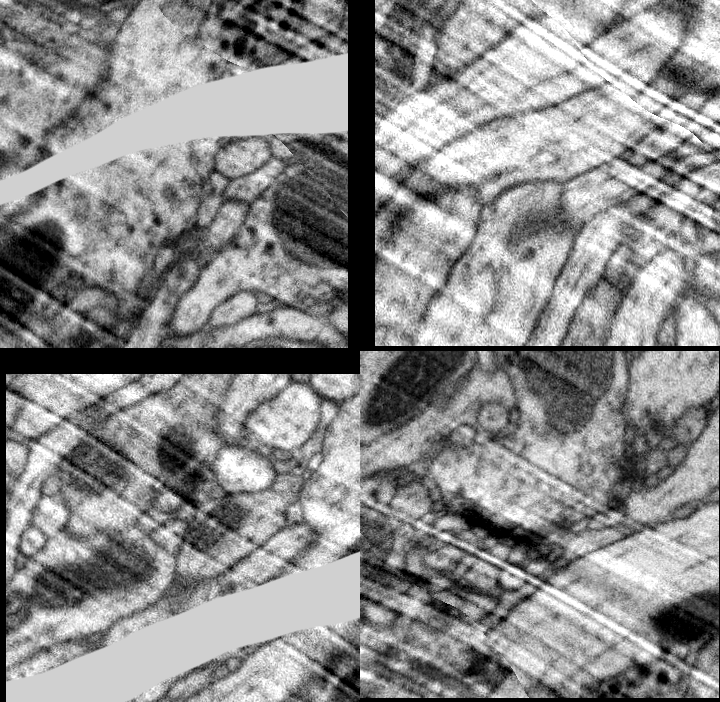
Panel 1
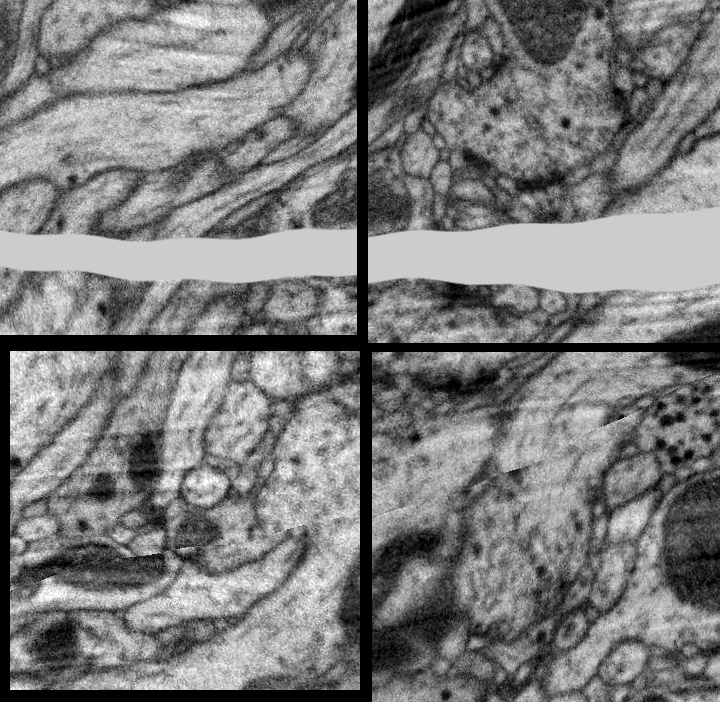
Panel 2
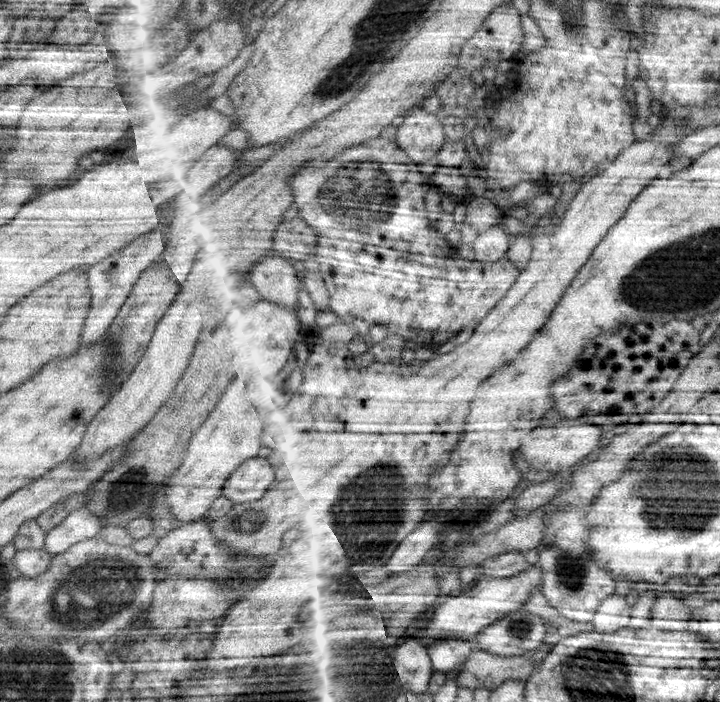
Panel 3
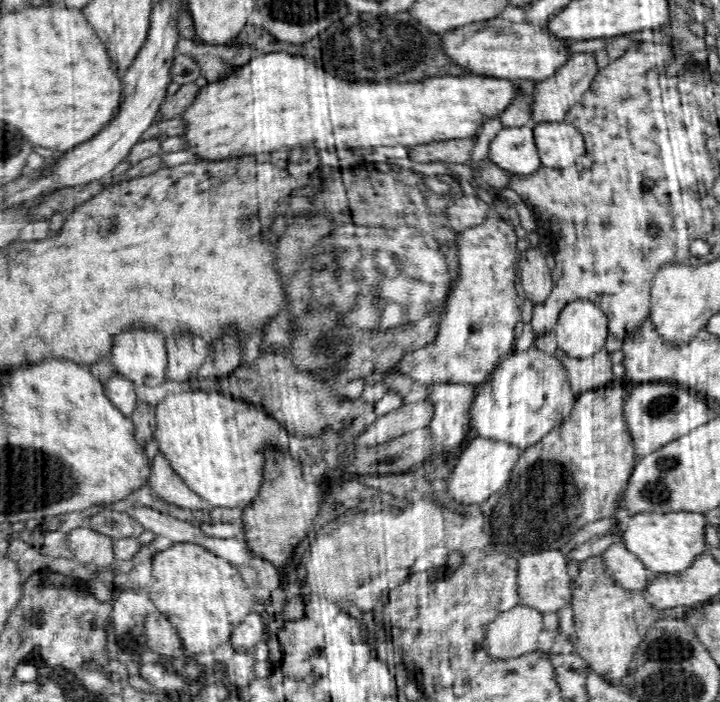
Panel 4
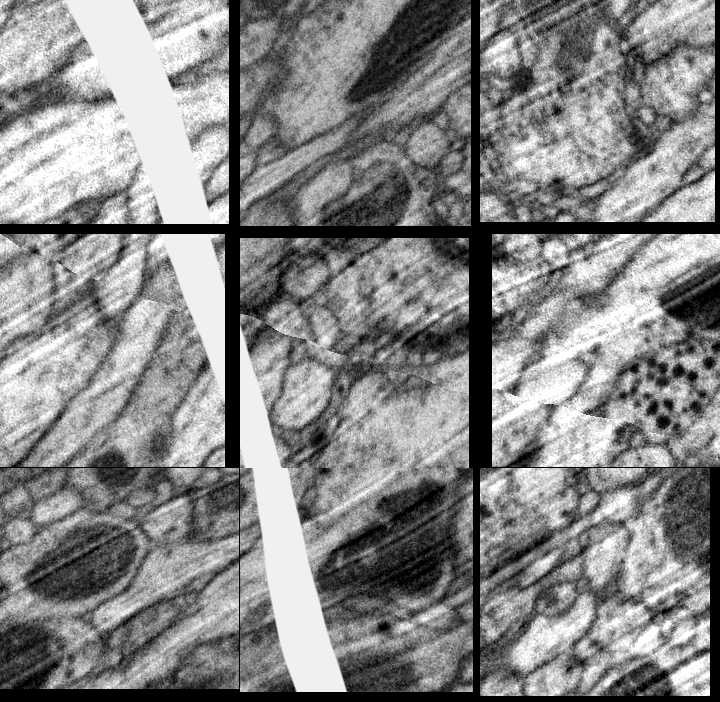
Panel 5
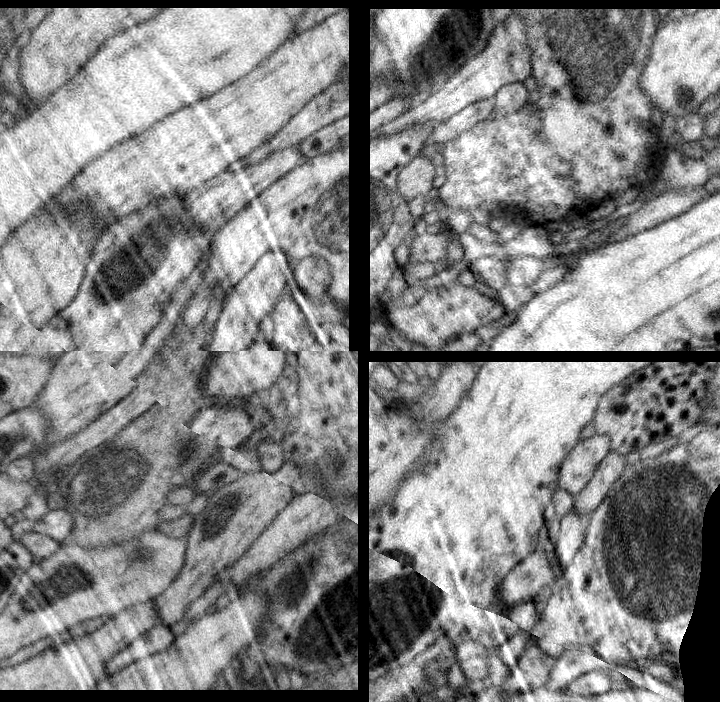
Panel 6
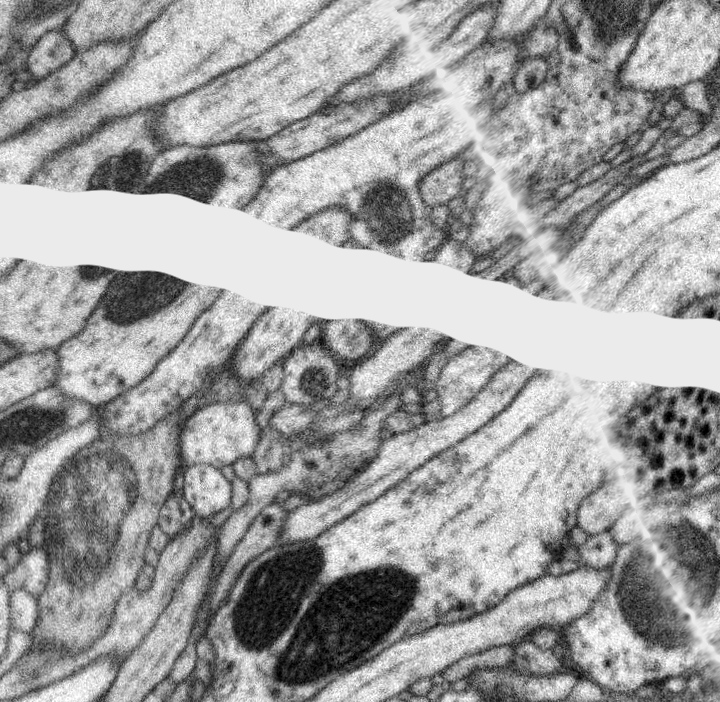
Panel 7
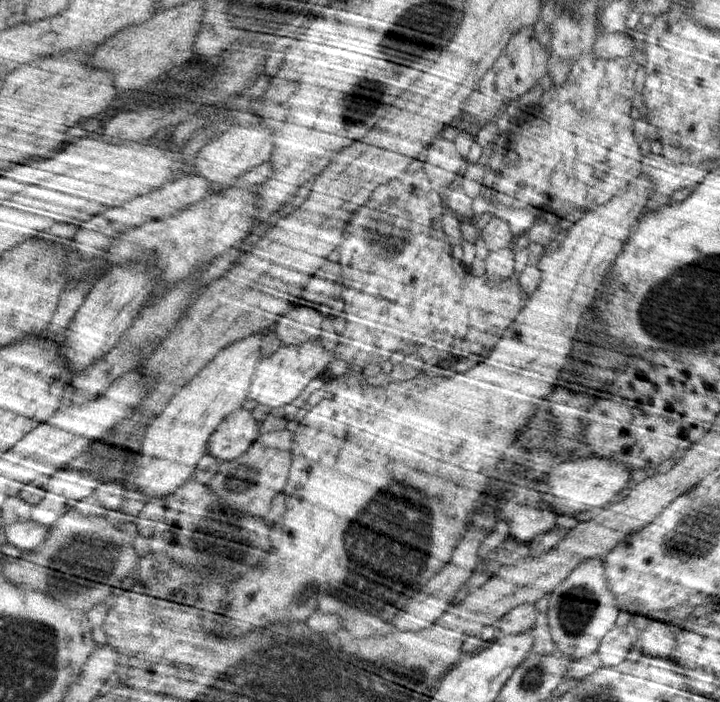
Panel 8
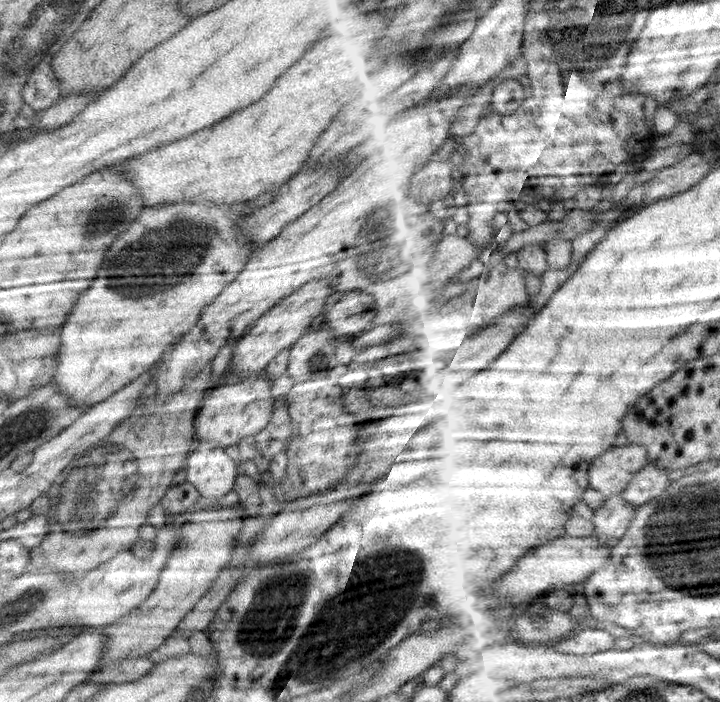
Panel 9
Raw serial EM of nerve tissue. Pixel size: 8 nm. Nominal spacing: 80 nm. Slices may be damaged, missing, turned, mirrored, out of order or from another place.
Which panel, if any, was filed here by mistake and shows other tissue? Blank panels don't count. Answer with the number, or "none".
4

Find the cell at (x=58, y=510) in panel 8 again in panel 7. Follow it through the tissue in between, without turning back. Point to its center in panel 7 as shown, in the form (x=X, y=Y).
(x=35, y=572)

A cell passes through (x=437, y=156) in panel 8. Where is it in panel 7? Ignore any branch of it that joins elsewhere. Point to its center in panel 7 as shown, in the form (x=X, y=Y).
(x=437, y=189)

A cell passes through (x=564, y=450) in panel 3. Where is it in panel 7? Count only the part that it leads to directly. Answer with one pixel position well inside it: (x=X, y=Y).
(x=597, y=512)

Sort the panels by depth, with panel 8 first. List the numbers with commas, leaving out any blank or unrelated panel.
8, 3, 5, 2, 1, 6, 9, 7

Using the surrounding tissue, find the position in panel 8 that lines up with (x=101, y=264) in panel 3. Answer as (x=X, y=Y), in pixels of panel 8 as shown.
(x=87, y=227)

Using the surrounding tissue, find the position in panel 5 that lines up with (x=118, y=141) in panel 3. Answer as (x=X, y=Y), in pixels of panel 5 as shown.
(x=54, y=84)

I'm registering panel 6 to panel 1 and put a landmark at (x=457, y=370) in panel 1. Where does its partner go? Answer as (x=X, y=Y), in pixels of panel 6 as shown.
(x=476, y=48)

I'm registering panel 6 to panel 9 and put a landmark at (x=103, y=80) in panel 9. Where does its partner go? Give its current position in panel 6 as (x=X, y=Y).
(x=75, y=63)

